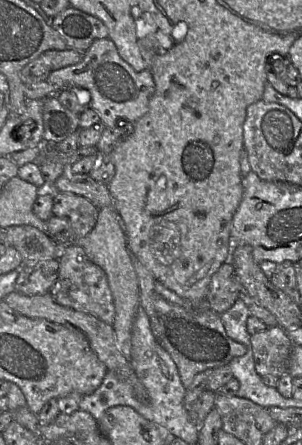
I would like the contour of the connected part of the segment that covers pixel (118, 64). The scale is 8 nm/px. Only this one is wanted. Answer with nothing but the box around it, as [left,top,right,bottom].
[46,37,155,127]

